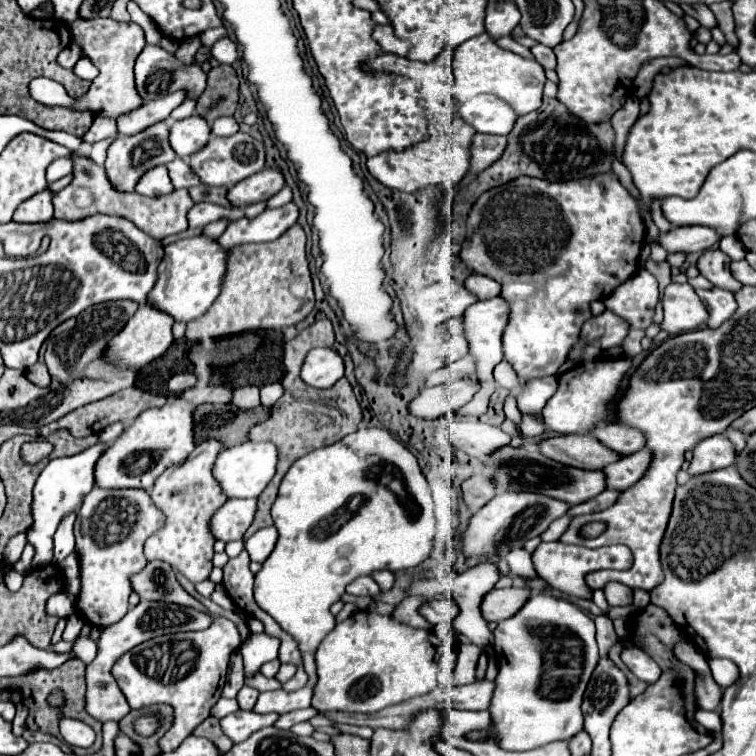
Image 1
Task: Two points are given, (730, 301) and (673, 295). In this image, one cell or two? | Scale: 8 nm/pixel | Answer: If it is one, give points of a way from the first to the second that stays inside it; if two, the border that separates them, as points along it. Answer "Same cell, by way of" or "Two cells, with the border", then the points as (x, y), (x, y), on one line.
Two cells, with the border (695, 290), (696, 294), (700, 297), (700, 300), (704, 303), (704, 306), (706, 306), (709, 312), (709, 318), (706, 326)

